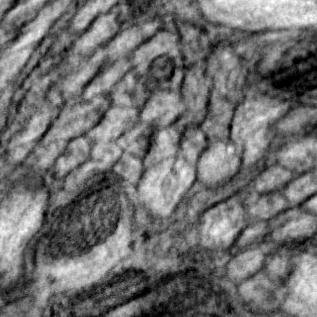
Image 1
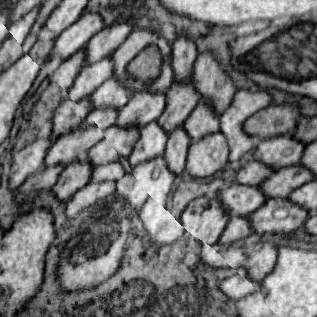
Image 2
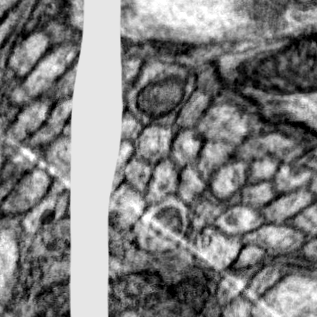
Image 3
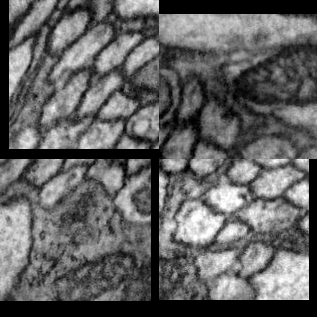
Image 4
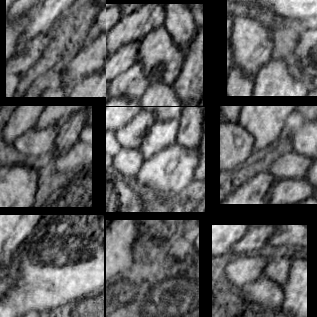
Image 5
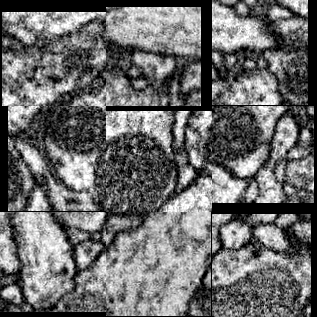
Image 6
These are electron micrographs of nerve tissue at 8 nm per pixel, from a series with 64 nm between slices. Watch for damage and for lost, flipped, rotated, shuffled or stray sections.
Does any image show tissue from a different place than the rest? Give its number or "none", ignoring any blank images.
6

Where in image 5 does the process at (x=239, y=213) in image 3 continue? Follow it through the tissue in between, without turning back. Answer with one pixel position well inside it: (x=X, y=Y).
(x=289, y=191)

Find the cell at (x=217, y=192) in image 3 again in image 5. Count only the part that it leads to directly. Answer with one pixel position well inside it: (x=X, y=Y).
(x=234, y=143)

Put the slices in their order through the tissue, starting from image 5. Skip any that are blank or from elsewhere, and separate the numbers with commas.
5, 1, 2, 4, 3

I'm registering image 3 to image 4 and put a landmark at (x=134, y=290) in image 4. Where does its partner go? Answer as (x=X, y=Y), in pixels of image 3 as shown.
(x=163, y=309)

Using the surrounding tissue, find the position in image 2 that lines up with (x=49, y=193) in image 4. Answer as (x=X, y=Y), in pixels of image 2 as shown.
(x=67, y=221)

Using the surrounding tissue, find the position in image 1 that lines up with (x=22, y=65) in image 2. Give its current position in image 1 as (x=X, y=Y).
(x=12, y=54)

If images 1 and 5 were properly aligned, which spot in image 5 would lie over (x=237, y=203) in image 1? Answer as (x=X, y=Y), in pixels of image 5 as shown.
(x=245, y=195)

